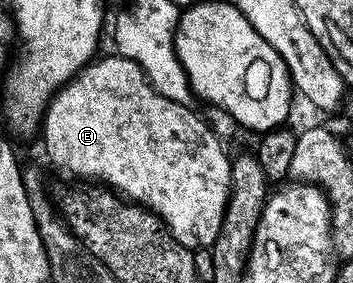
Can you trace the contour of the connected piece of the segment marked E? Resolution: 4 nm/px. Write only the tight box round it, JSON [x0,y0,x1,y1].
[41,53,231,249]

